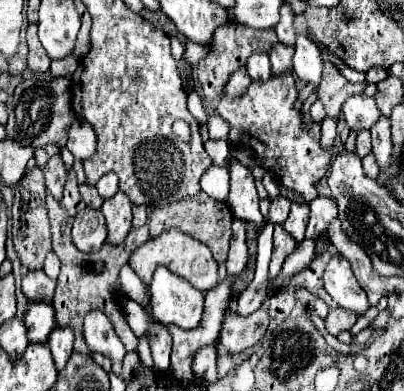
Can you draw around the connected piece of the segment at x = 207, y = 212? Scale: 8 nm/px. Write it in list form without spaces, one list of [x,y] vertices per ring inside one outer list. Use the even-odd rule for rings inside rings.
[[[200,192],[194,198],[188,198],[184,202],[176,202],[176,204],[168,204],[168,206],[156,206],[150,212],[148,218],[148,226],[150,226],[150,236],[154,238],[156,234],[162,234],[168,228],[178,228],[184,230],[188,234],[192,234],[196,240],[204,242],[214,260],[218,264],[226,262],[226,254],[228,254],[228,240],[230,240],[230,226],[232,226],[232,212],[228,208],[226,202],[218,202],[214,198],[210,198],[208,194]]]

